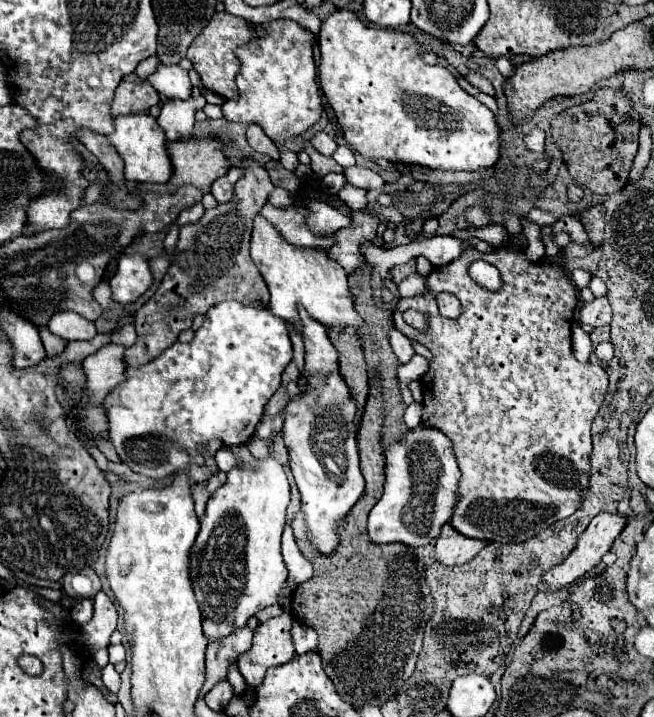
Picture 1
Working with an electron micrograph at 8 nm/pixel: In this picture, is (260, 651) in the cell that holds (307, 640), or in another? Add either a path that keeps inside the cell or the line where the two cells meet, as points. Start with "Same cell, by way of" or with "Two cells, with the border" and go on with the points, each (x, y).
Two cells, with the border (295, 618), (293, 627), (291, 628), (291, 636), (296, 650), (296, 655)

